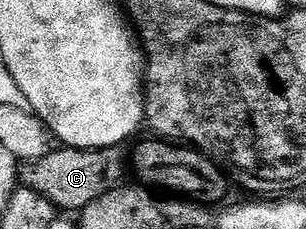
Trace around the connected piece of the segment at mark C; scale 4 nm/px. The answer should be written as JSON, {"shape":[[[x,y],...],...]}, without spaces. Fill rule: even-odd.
{"shape":[[[75,146],[58,149],[48,149],[45,156],[30,163],[22,171],[21,182],[45,196],[60,211],[81,212],[90,202],[124,181],[125,154],[122,154],[119,146],[106,146],[100,150],[78,150]]]}

